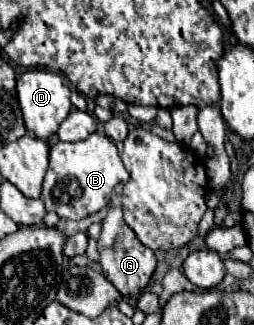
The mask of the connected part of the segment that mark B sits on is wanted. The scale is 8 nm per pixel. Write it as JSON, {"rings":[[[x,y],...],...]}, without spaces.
{"rings":[[[94,132],[82,142],[58,142],[50,148],[50,164],[40,198],[46,204],[46,210],[56,212],[60,218],[82,220],[108,206],[114,192],[118,192],[128,178],[114,142],[108,142],[108,136]]]}

